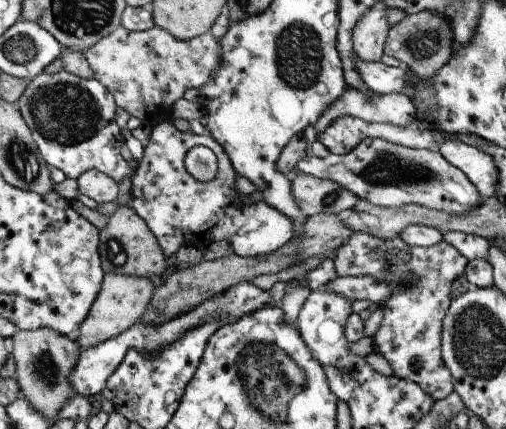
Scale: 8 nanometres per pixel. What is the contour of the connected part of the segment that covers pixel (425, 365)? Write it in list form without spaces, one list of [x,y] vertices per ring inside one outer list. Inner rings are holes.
[[[353,232],[348,241],[336,249],[334,257],[335,269],[339,276],[371,276],[374,278],[389,278],[403,284],[397,288],[384,304],[384,320],[381,321],[379,331],[372,337],[374,351],[381,353],[393,369],[393,375],[401,379],[416,383],[434,400],[447,397],[454,390],[450,369],[442,358],[442,321],[452,302],[449,293],[451,285],[464,273],[468,259],[454,246],[445,240],[429,247],[407,245],[401,236],[393,239],[381,239],[380,237],[365,233]]]

